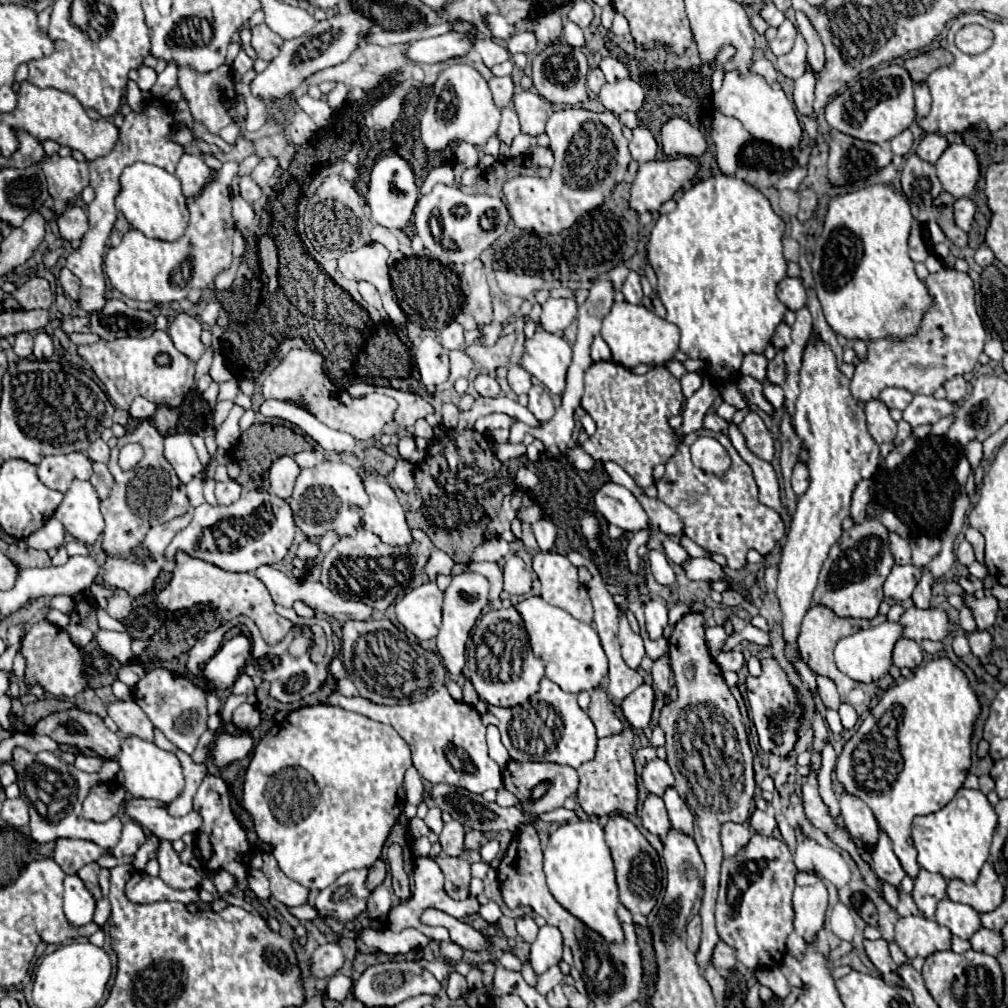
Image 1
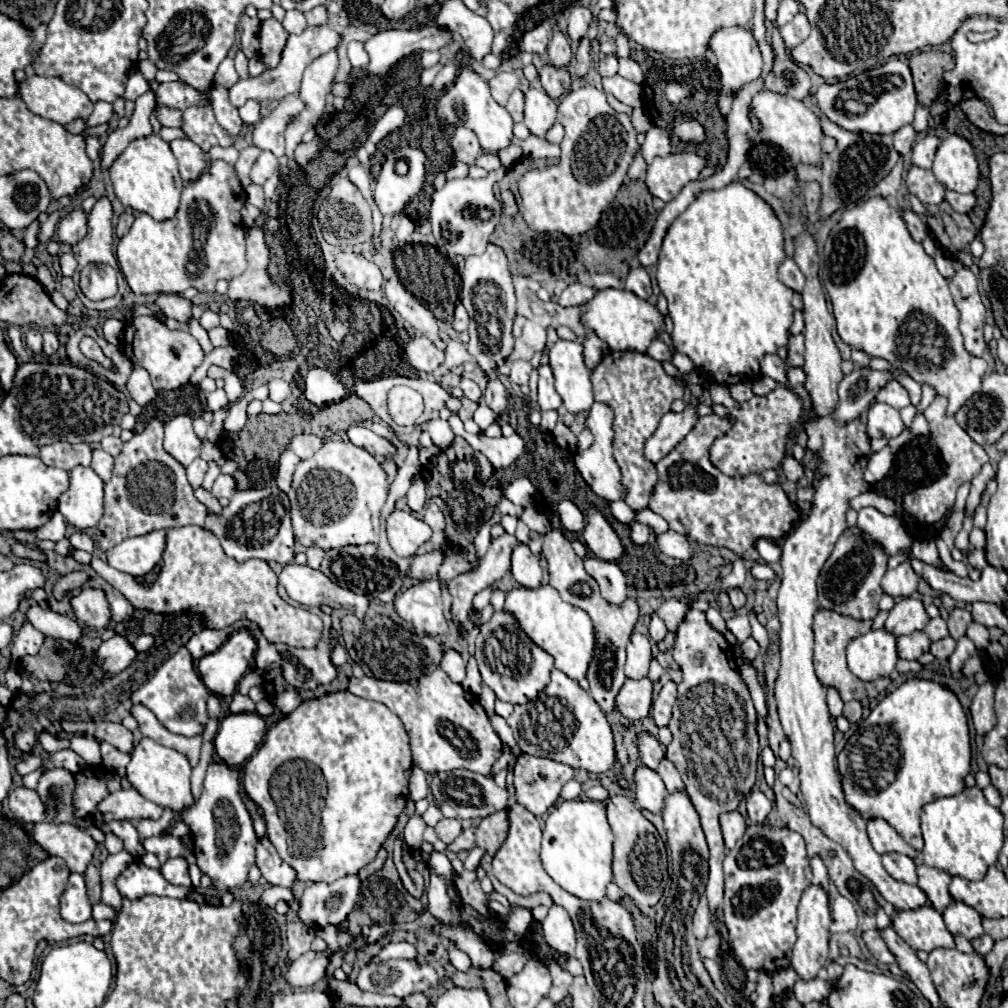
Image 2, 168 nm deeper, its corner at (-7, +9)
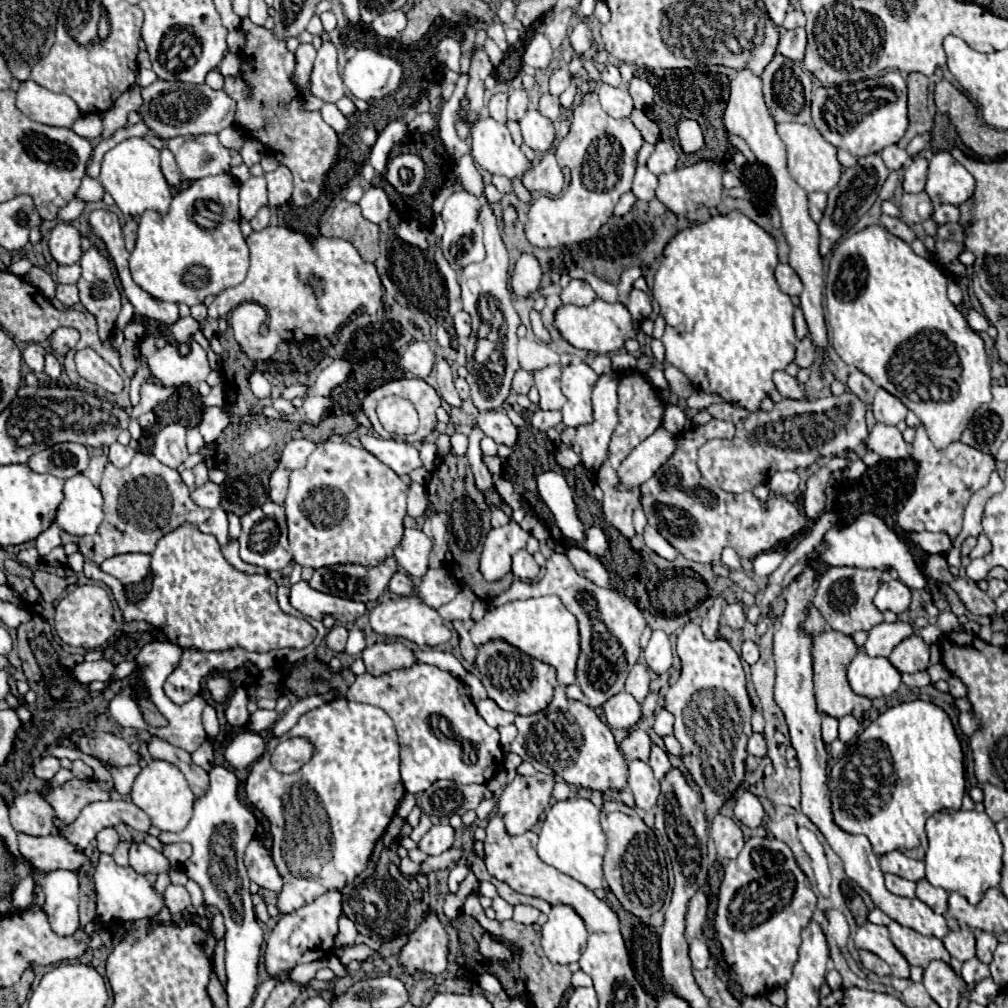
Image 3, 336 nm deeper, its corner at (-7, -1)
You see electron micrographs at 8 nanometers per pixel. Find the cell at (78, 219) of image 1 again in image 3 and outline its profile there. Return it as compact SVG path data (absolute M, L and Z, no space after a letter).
M60 222L50 236L50 252L58 264L76 264L82 256L80 232L66 222Z

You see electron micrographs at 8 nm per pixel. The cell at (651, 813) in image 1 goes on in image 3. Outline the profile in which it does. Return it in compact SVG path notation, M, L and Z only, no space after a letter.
M634 760L630 762L630 772L628 772L628 788L634 796L636 808L650 812L656 808L658 796L660 796L660 782L654 778L652 768L642 762L642 760Z

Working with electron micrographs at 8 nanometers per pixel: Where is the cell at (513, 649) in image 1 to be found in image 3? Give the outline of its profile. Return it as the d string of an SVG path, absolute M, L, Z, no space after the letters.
M490 640L478 650L476 656L476 668L480 670L482 684L488 692L488 698L492 698L502 710L510 710L514 714L536 714L538 710L544 710L552 700L552 690L556 688L556 670L550 664L544 664L540 660L530 658L528 654L520 652L518 648L510 646L504 640Z

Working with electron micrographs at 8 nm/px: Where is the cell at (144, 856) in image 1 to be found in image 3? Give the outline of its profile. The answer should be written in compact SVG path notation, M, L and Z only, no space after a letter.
M206 740L194 754L192 754L192 760L200 766L200 768L204 768L206 772L214 766L214 748L212 748L212 742L210 740Z

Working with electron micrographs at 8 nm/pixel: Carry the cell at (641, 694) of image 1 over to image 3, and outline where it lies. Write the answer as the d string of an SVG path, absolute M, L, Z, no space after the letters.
M620 692L604 702L602 714L610 728L630 730L642 720L642 704L636 702L636 698L632 698L628 692Z

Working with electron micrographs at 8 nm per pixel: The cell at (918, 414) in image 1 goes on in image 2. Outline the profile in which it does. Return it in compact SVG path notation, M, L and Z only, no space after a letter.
M936 396L936 400L926 408L924 418L928 420L930 432L934 436L934 444L940 450L942 462L944 462L944 474L932 482L930 486L920 486L914 490L914 498L904 498L902 506L908 514L916 516L920 522L926 524L936 524L938 520L944 518L944 514L954 506L954 498L956 498L956 490L960 484L970 482L982 468L982 464L988 462L988 454L984 452L984 448L980 444L976 444L962 428L960 424L956 424L954 416L946 414L946 400Z

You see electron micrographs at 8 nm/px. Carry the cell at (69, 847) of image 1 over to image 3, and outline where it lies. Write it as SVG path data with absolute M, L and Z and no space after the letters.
M18 834L20 854L34 866L36 874L44 870L72 870L78 872L88 860L84 852L76 850L64 836L28 836Z

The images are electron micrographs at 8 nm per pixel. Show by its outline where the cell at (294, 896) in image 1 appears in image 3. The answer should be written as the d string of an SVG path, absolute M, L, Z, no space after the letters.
M254 838L244 854L244 864L248 870L248 876L252 882L256 882L258 886L272 890L272 892L280 892L282 890L282 878L270 858L270 852L258 842L258 838Z

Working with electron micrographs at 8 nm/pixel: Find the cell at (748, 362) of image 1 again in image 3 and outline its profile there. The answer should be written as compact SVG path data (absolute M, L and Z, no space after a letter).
M776 372L774 384L784 398L798 398L798 400L804 398L804 390L800 388L800 384L796 384L796 378L788 376L786 372Z

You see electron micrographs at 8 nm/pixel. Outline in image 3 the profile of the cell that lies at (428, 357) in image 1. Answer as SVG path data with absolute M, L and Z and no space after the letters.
M412 342L400 358L400 366L404 372L410 372L416 378L428 378L434 366L434 352L430 350L428 342Z

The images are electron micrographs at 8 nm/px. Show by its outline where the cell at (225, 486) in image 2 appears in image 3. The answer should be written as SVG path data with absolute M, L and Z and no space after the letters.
M206 482L202 488L192 490L194 502L202 508L220 508L220 500L222 500L220 494L222 494L222 490L214 482Z

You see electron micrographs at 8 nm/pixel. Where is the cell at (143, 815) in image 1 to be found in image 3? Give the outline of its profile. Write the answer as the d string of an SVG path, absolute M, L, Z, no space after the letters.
M108 800L108 802L94 802L86 806L76 822L66 826L60 836L74 842L80 850L84 850L100 830L116 824L126 824L138 832L148 832L152 826L150 818L134 804L126 800Z

